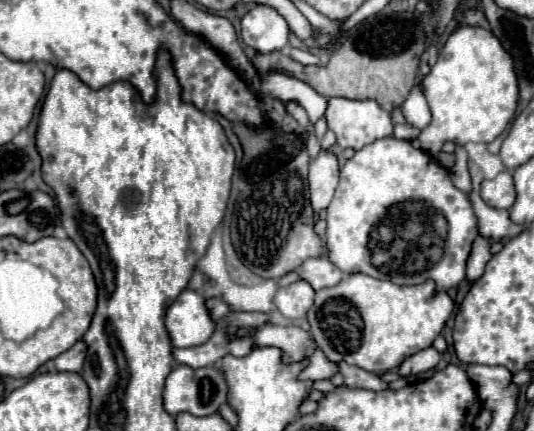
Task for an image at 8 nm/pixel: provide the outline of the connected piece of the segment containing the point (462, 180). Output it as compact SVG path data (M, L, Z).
M456 147L456 165L450 169L450 177L452 183L464 191L466 195L472 191L472 179L470 179L470 171L468 171L468 155L464 151L464 147Z

